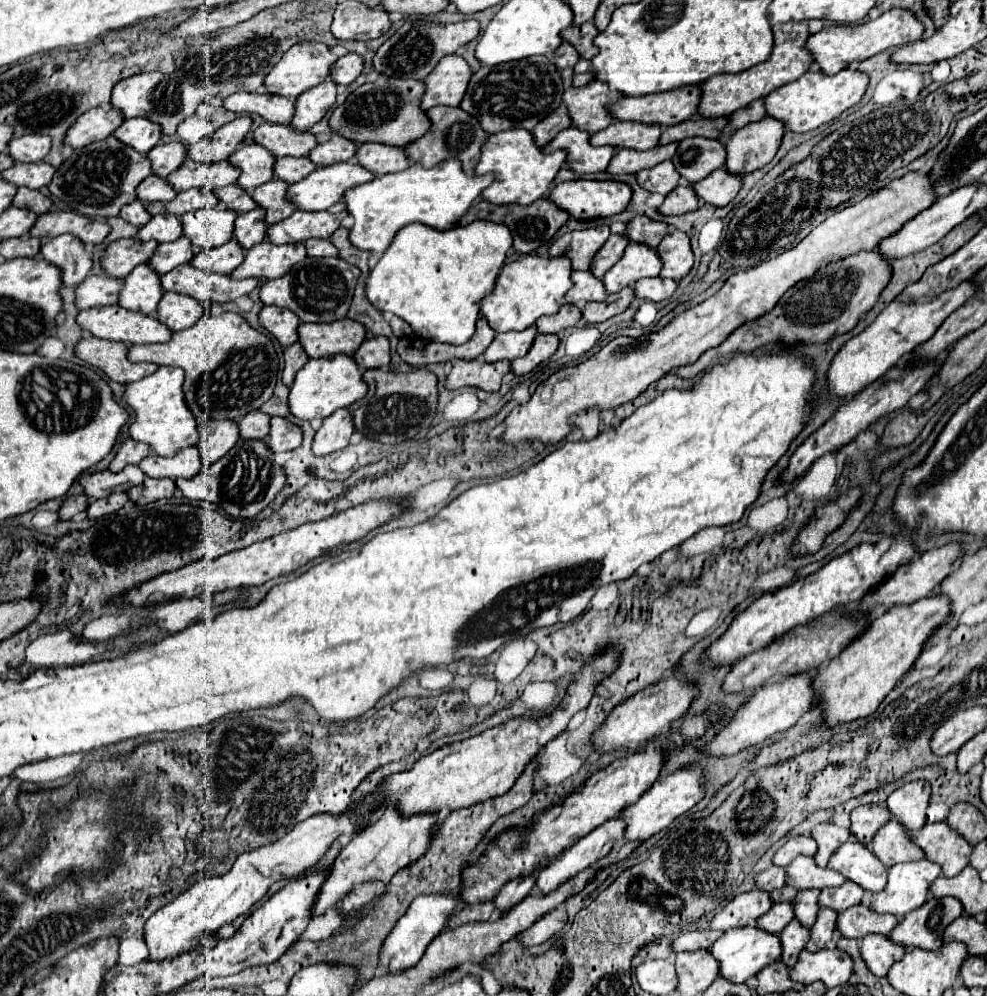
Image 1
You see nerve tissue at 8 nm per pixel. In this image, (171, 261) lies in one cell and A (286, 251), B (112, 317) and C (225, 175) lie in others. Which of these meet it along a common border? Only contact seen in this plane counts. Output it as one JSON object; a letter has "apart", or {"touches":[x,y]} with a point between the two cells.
{"A":"apart","B":"apart","C":"apart"}

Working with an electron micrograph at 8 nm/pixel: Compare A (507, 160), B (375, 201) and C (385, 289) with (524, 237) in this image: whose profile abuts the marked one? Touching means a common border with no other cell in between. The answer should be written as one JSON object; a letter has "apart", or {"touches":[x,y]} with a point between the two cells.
{"A":{"touches":[511,203]},"B":{"touches":[468,208]},"C":{"touches":[489,220]}}

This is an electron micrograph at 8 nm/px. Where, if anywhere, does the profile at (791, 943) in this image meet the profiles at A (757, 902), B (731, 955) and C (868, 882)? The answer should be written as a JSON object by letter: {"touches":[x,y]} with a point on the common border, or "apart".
{"A":"apart","B":{"touches":[781,946]},"C":"apart"}

